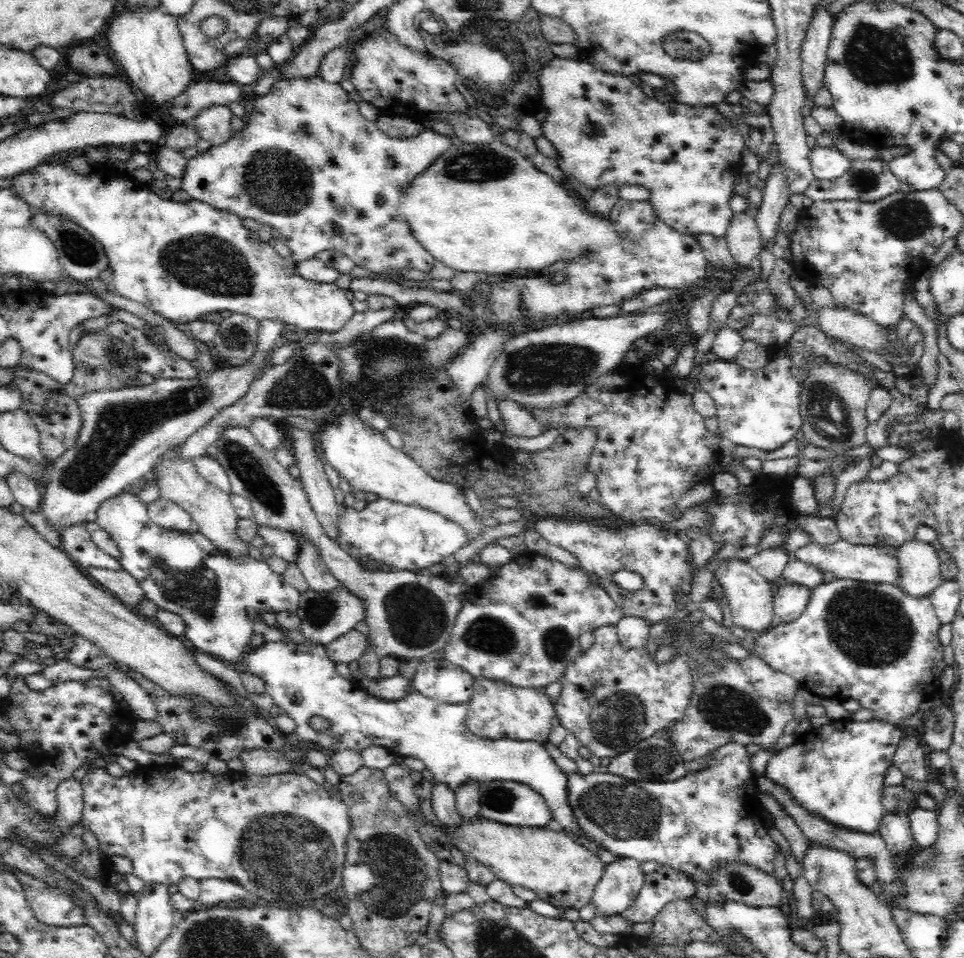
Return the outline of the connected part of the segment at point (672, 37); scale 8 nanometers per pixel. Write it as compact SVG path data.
M674 31L664 38L663 50L675 59L696 61L710 52L710 43L698 33Z

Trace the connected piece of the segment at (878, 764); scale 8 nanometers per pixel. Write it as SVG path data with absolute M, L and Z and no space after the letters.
M832 719L824 726L813 727L804 734L796 736L790 746L772 755L767 762L764 775L780 788L786 788L786 794L808 816L826 822L834 830L874 835L879 833L880 822L884 818L882 792L885 787L885 772L893 765L896 748L903 736L901 730L879 720Z

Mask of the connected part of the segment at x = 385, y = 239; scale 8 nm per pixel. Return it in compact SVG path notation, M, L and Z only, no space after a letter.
M320 77L309 80L295 79L292 83L277 80L268 94L258 97L254 102L254 109L255 111L248 116L247 125L240 131L240 134L234 135L228 142L212 146L208 151L188 159L188 168L186 168L186 174L182 176L180 188L187 192L191 199L212 206L214 209L233 213L242 220L246 218L252 219L252 221L256 220L259 224L266 224L273 230L279 230L281 242L290 248L292 261L311 259L325 250L335 250L347 256L356 266L368 268L372 272L378 270L378 272L383 272L386 278L388 276L401 278L400 272L404 269L421 270L422 272L433 271L436 259L416 240L408 221L403 216L402 192L406 193L406 190L412 186L412 182L428 166L432 166L436 158L439 158L450 148L463 146L460 139L453 135L443 136L432 129L423 129L420 134L411 138L390 138L375 123L371 123L361 114L358 104L354 100L350 100L350 96L340 84L327 82Z

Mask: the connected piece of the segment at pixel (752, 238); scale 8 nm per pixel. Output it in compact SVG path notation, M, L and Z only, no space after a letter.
M736 214L728 226L726 236L728 250L740 269L749 266L761 250L758 227L754 216Z

